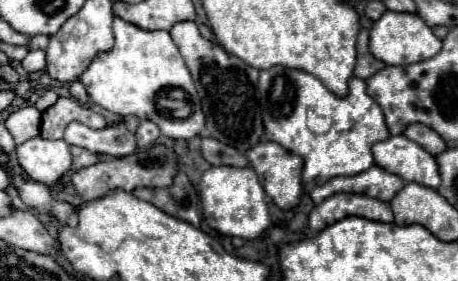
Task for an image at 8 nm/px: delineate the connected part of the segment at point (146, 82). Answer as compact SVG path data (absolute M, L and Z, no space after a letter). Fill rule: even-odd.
M117 16L113 20L113 34L115 46L107 52L99 52L91 66L79 78L87 88L91 102L119 116L153 120L159 126L161 134L167 138L189 140L197 136L205 128L201 100L169 32L145 30Z

